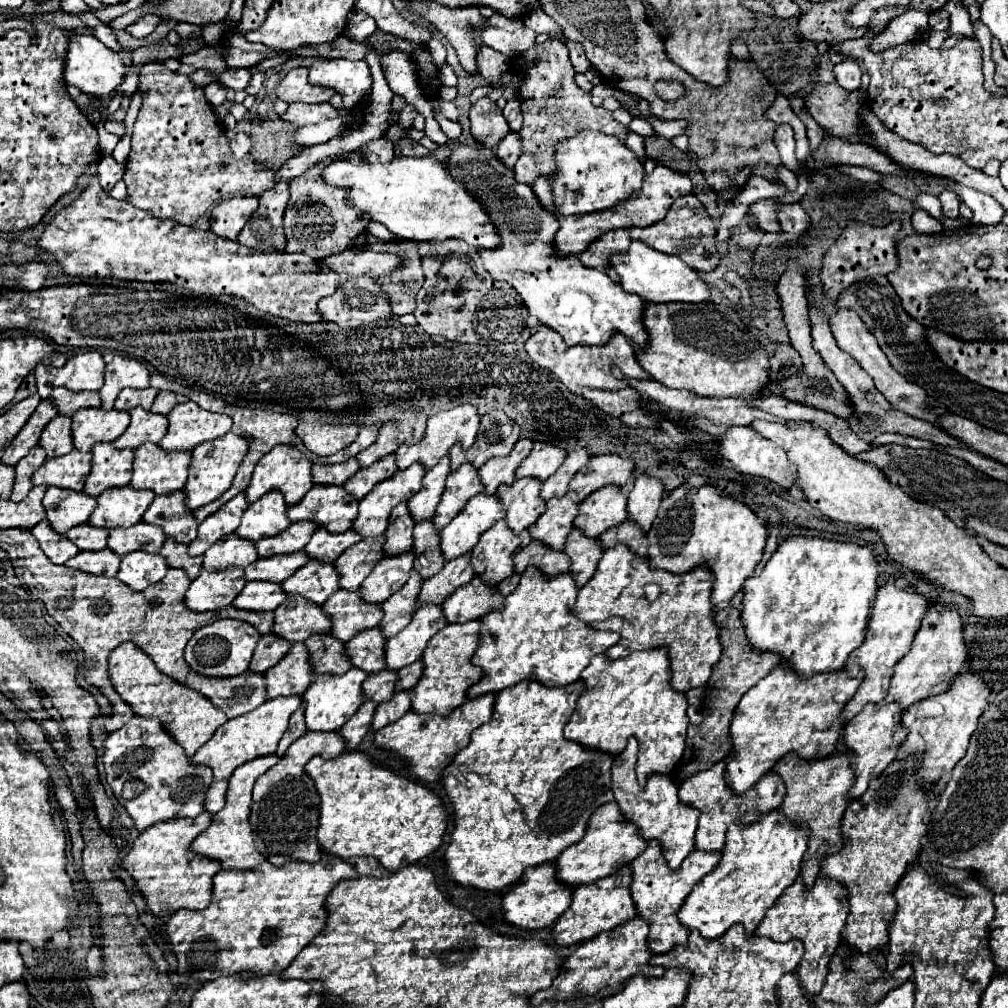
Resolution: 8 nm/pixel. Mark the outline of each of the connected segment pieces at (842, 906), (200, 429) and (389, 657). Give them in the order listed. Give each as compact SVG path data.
M798 875L794 885L790 885L786 889L786 893L776 903L776 907L766 913L764 921L756 929L756 935L770 937L774 941L790 941L794 937L802 939L804 957L798 965L798 977L800 977L800 983L810 997L820 993L820 989L824 985L830 959L842 941L844 923L846 923L846 917L850 911L848 905L850 905L848 903L848 891L842 883L838 883L834 879L826 879L824 875L820 875L816 879L816 885L806 887L802 877Z
M194 401L178 403L168 413L168 433L160 441L160 447L166 451L184 451L194 449L196 445L222 437L232 429L232 417L220 415L202 409Z
M422 605L412 621L392 639L386 641L386 665L392 671L418 661L428 641L448 625L442 605Z

